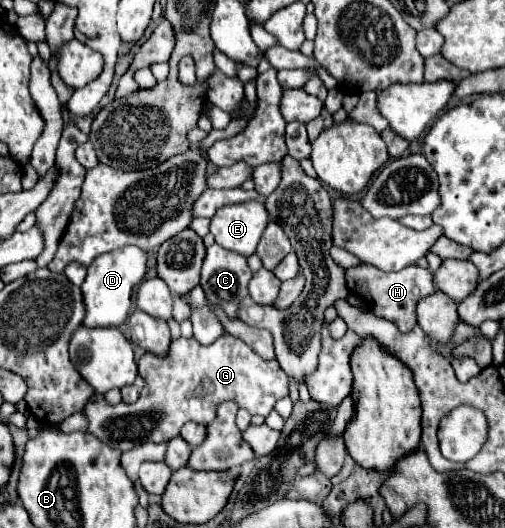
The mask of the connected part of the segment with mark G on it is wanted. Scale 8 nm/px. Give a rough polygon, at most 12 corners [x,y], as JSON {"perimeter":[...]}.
{"perimeter":[[178,338],[138,360],[136,404],[92,396],[88,432],[124,450],[268,416],[288,376],[240,338]]}

